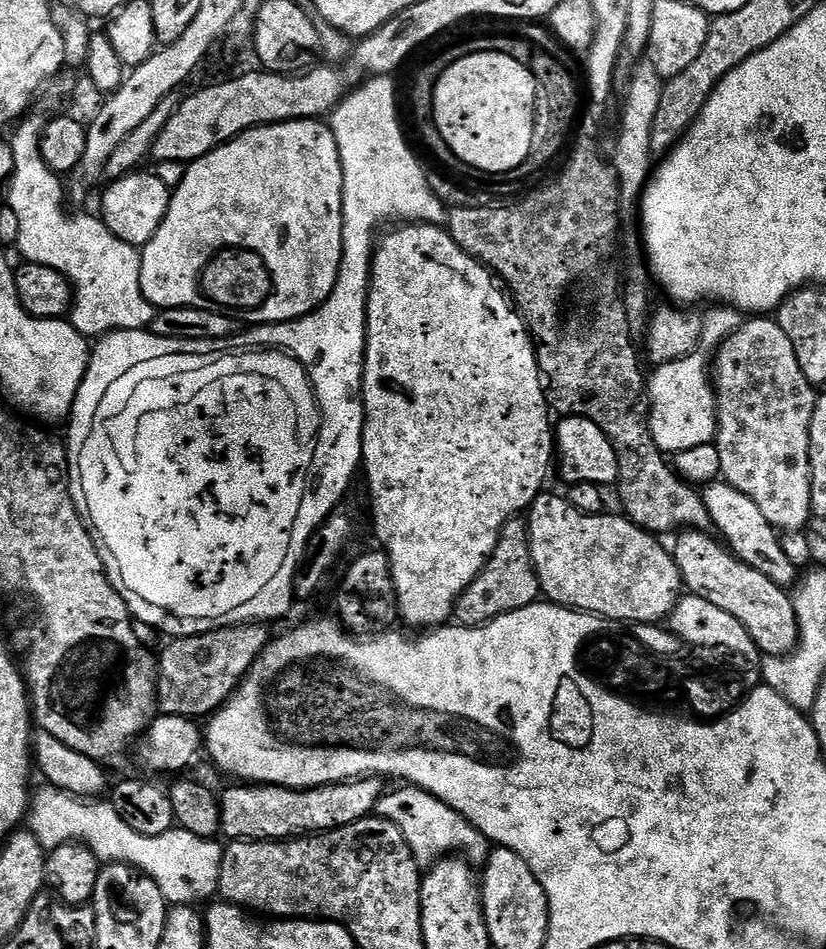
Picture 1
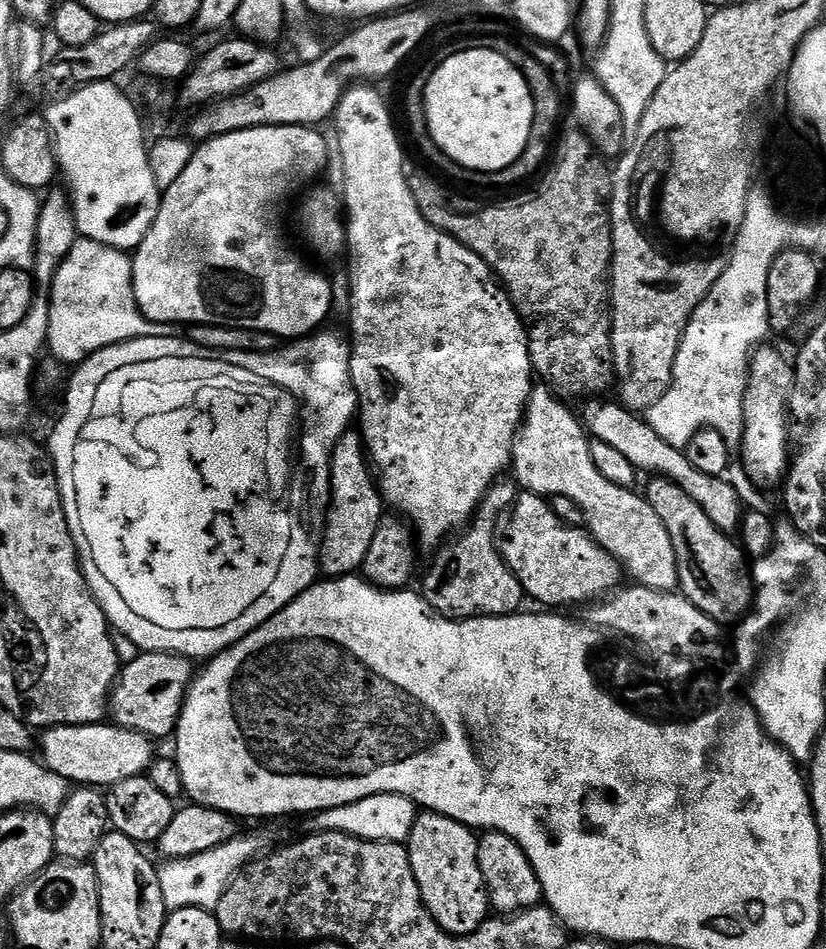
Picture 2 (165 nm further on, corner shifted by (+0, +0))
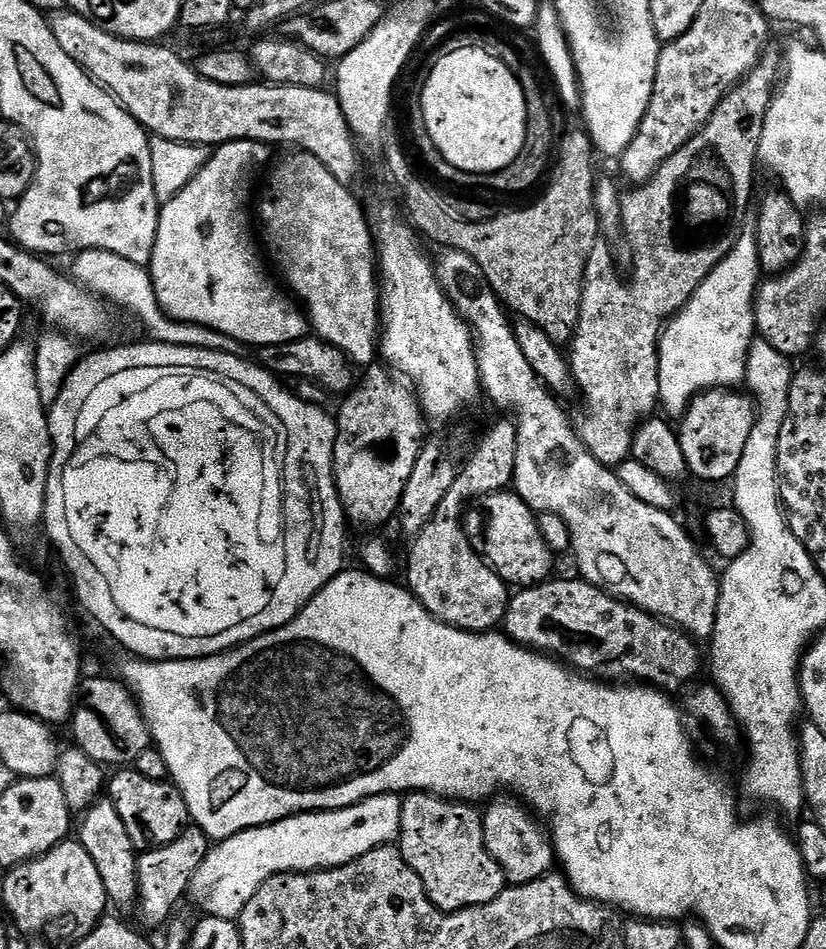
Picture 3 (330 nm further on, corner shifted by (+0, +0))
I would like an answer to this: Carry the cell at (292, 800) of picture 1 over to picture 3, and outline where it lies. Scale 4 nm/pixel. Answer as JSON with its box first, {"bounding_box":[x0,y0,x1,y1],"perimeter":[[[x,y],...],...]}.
{"bounding_box":[136,826,210,925],"perimeter":[[[188,826],[178,834],[178,838],[174,838],[174,842],[139,853],[136,861],[140,887],[138,909],[140,908],[146,923],[167,925],[173,919],[172,911],[179,906],[183,896],[189,895],[192,875],[202,866],[209,851],[210,841],[206,833],[201,828]]]}

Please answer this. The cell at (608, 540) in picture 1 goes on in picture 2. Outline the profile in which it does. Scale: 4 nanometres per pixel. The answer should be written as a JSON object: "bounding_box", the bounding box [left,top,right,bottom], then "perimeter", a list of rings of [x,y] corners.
{"bounding_box":[499,491,622,606],"perimeter":[[[521,491],[517,495],[499,545],[504,561],[518,578],[525,593],[531,599],[533,596],[540,606],[587,605],[607,597],[622,584],[620,563],[593,538],[587,527],[562,522],[562,518],[554,514],[551,503],[532,492]]]}

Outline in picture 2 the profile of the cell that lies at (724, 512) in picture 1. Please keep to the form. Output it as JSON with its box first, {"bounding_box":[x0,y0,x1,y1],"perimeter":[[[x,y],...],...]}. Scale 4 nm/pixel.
{"bounding_box":[582,398,746,533],"perimeter":[[[592,398],[583,405],[585,408],[584,412],[582,411],[582,422],[593,439],[607,442],[613,446],[614,450],[620,451],[638,472],[646,471],[652,476],[664,476],[681,486],[682,490],[685,490],[686,494],[689,494],[690,498],[694,499],[694,502],[697,502],[698,506],[706,512],[710,522],[718,526],[720,532],[739,533],[740,523],[744,520],[746,504],[742,499],[742,492],[740,496],[739,490],[728,481],[728,478],[703,474],[693,466],[687,453],[662,441],[662,438],[658,437],[658,434],[641,415],[629,411],[617,401],[604,402],[606,401],[603,399]]]}

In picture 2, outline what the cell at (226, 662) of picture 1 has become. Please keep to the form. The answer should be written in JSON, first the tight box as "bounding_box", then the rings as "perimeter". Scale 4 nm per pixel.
{"bounding_box":[110,652,194,742],"perimeter":[[[140,652],[132,661],[123,665],[116,678],[116,687],[110,697],[110,720],[117,728],[135,730],[143,736],[159,742],[163,736],[171,737],[176,731],[176,723],[180,720],[180,711],[184,708],[184,700],[188,697],[188,688],[194,679],[194,664],[187,656],[179,656],[173,652]]]}

